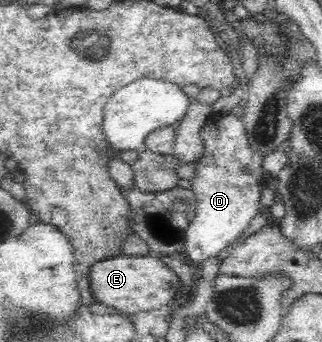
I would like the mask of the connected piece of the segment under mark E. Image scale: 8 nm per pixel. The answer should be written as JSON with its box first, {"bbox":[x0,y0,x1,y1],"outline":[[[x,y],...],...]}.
{"bbox":[90,255,184,316],"outline":[[[120,255],[101,260],[90,266],[90,293],[94,301],[100,302],[121,313],[122,316],[135,316],[138,312],[156,311],[166,308],[184,293],[174,271],[168,269],[156,256]]]}

